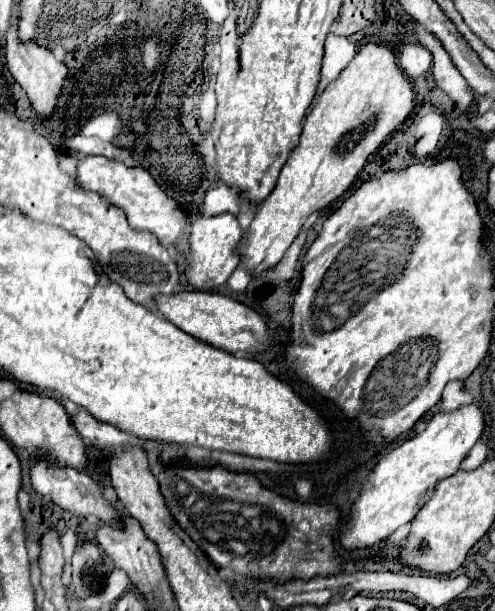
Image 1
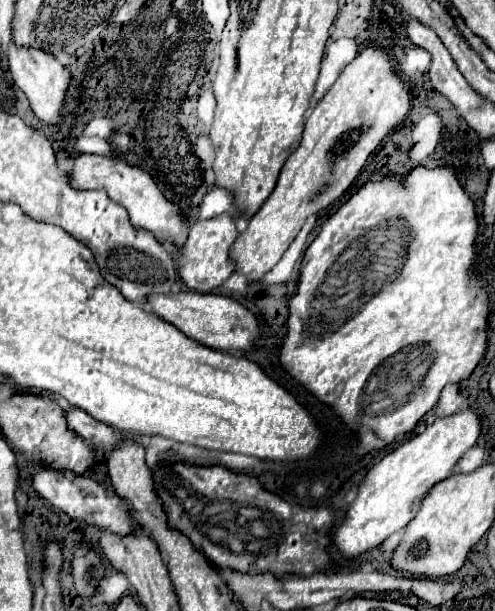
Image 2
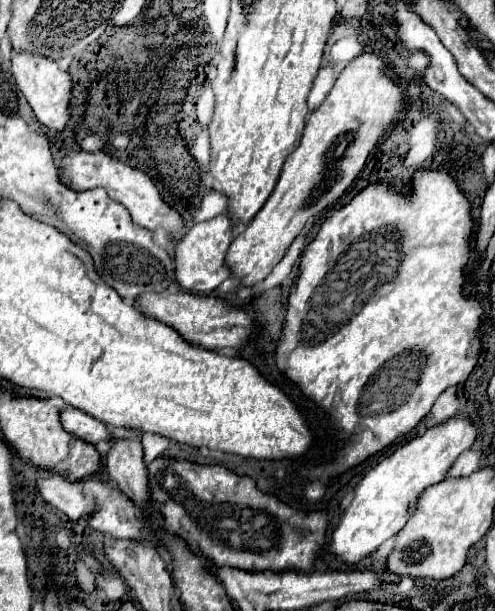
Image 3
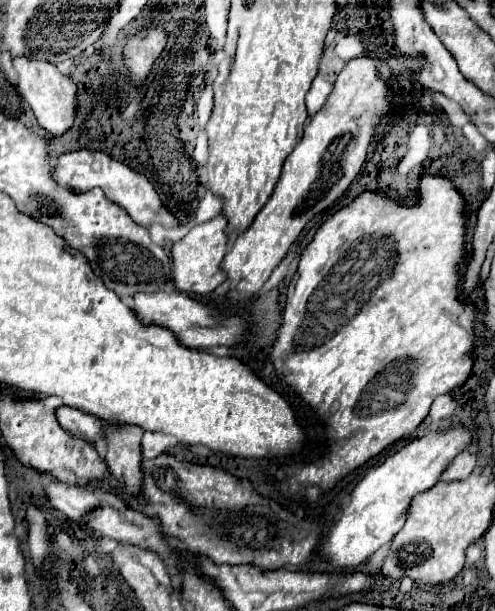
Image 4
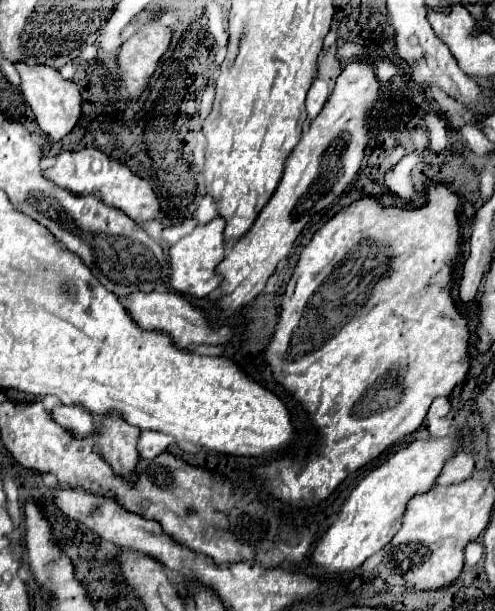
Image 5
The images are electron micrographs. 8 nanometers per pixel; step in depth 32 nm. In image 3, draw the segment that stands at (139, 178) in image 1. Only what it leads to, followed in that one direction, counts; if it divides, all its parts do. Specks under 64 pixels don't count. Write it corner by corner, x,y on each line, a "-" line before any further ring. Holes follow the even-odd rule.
80,150
80,152
66,154
62,158
62,166
58,168
58,176
60,176
62,184
66,184
68,188
72,188
76,192
84,192
84,190
92,190
92,188
104,188
106,194
114,202
122,204
130,212
132,222
142,226
142,228
154,230
154,228
162,226
168,232
176,232
176,230
184,228
184,222
182,222
180,214
162,200
160,192
156,190
156,186
152,184
152,180
144,172
140,172
136,168
130,168
128,164
124,164
120,160
114,160
104,152
84,152
84,150

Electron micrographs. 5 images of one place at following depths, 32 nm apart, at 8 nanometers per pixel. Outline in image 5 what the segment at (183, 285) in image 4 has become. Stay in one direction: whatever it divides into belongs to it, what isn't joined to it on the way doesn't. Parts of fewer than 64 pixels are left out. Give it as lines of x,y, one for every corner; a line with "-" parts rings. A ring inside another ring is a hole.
214,218
210,224
196,226
188,236
178,240
168,254
168,264
170,264
170,278
168,284
182,296
192,296
192,298
206,298
212,290
218,288
220,276
216,274
216,266
224,258
224,220

